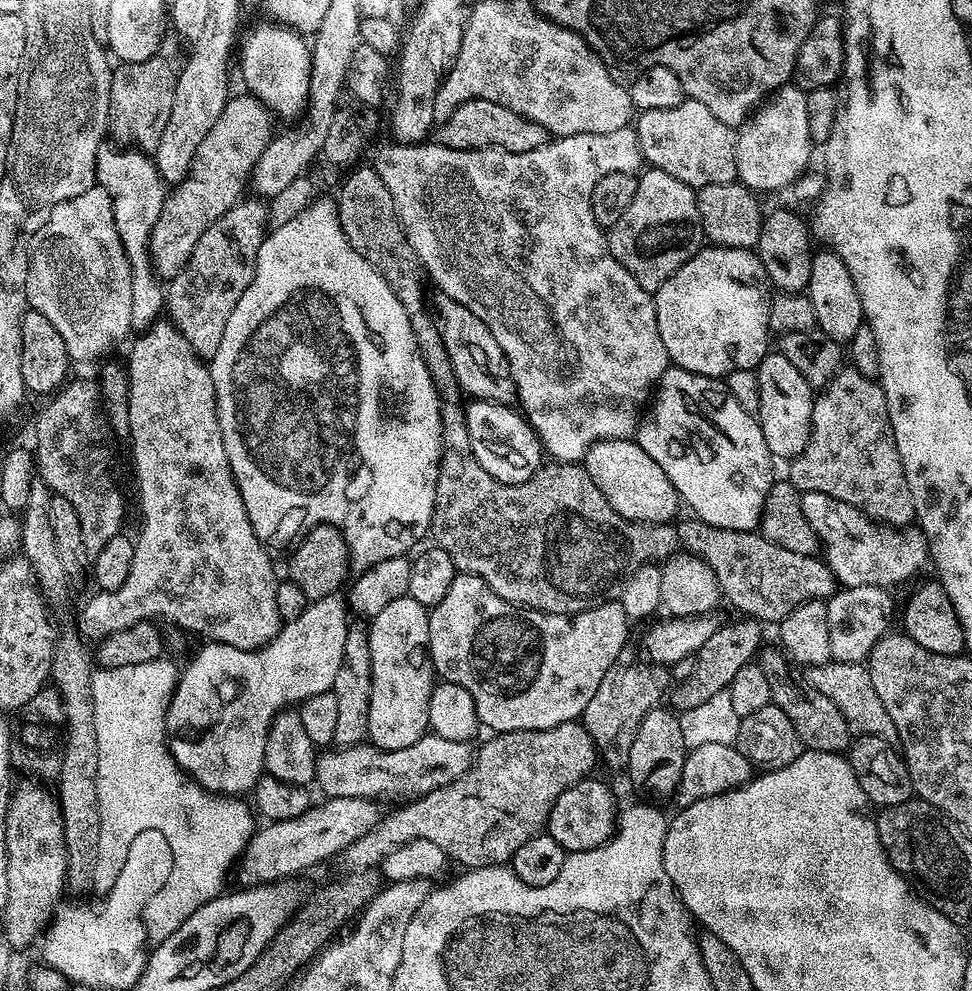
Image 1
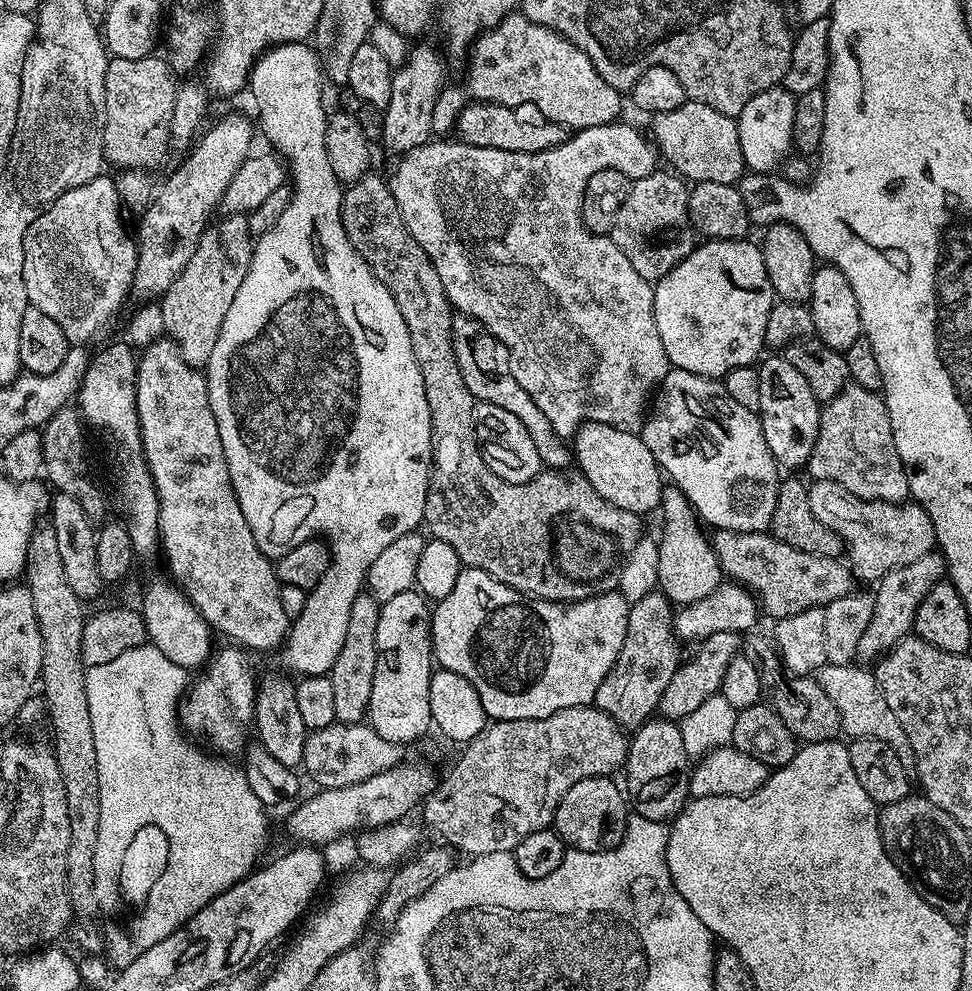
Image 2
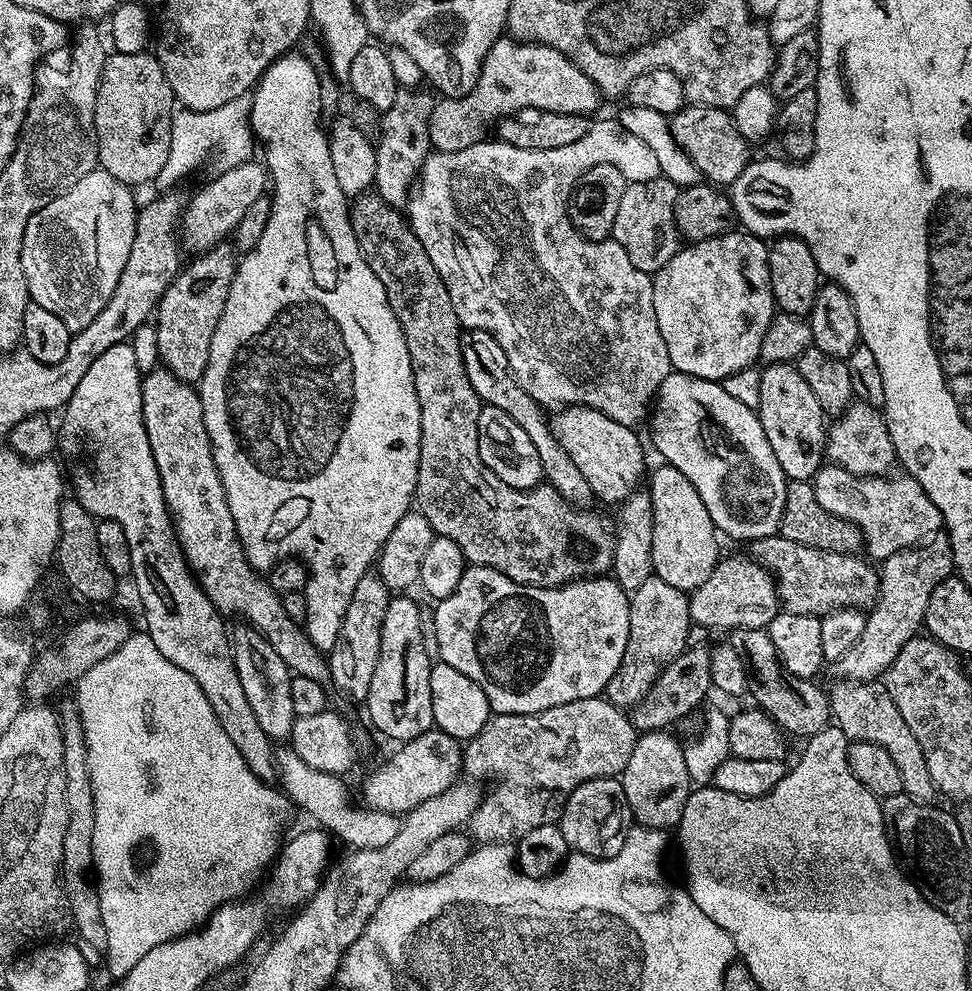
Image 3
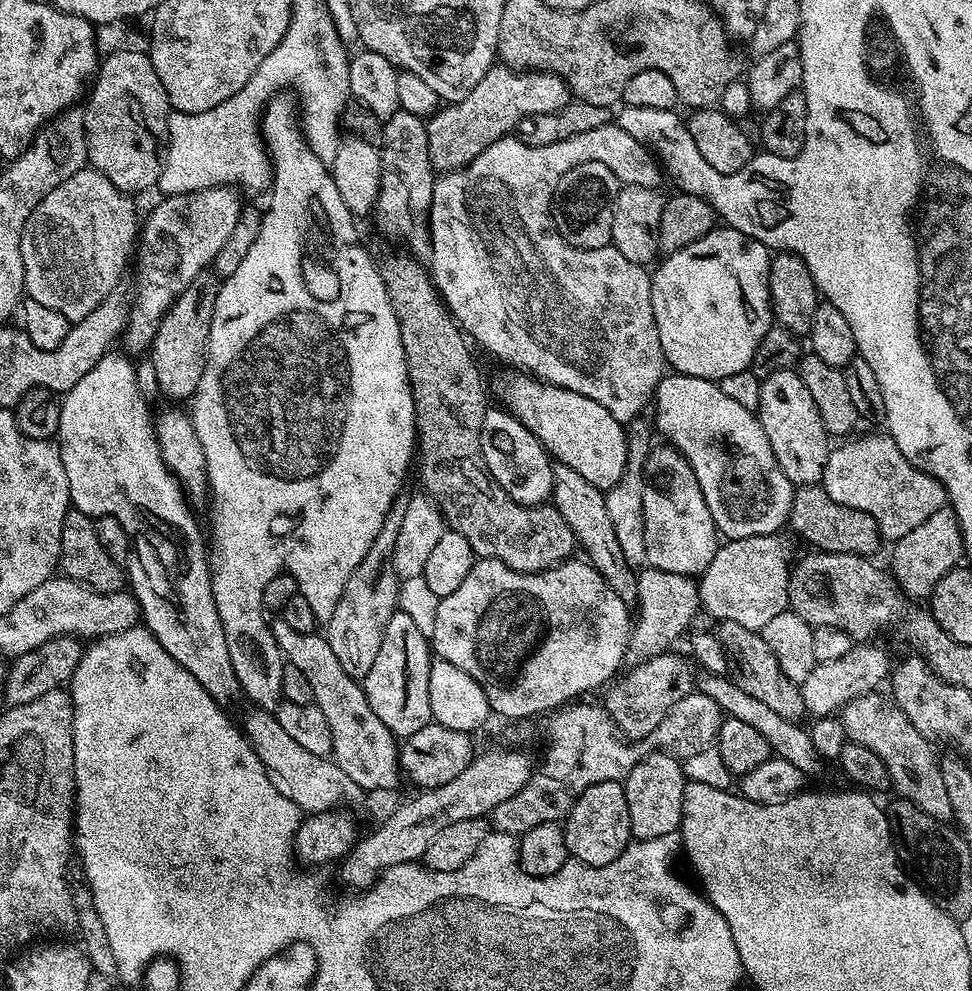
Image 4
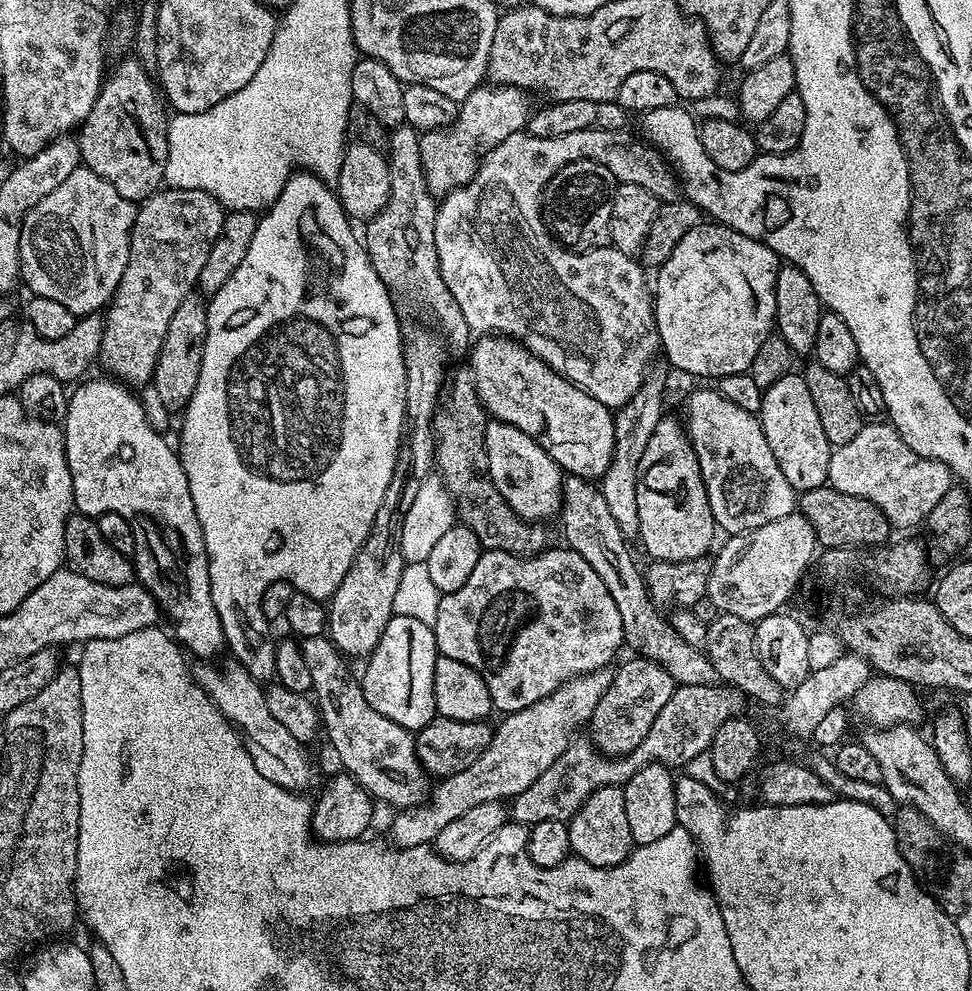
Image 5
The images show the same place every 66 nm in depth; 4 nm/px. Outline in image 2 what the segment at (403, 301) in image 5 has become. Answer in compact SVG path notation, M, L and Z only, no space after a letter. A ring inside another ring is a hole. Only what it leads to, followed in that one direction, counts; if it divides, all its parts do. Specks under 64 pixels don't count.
M420 44L408 53L407 62L395 69L390 86L390 102L383 108L382 144L395 154L403 154L433 139L434 102L438 102L444 81L444 60L436 48Z

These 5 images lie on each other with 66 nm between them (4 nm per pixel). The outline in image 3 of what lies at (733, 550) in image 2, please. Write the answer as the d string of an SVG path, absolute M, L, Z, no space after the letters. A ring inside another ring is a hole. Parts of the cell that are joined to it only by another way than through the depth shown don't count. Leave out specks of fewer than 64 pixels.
M779 534L757 540L751 548L756 563L771 572L785 612L822 617L839 608L868 610L876 603L880 592L879 571L867 559L859 560L859 555L843 556L814 546L802 546L802 542L790 542L790 538Z

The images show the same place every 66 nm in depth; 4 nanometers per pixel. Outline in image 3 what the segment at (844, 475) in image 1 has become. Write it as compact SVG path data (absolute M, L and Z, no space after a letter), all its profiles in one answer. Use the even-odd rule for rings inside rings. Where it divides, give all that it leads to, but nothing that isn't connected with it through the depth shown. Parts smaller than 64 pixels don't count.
M859 402L849 404L845 412L827 425L824 454L831 463L858 477L891 473L897 463L894 442L883 411Z

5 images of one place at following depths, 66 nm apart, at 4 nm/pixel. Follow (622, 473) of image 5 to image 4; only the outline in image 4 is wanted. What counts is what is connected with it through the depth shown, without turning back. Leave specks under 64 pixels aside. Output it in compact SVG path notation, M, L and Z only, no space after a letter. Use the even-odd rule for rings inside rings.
M637 418L627 421L628 461L622 478L618 478L615 486L604 492L606 510L610 513L610 523L614 525L614 538L618 538L618 547L622 550L622 558L633 566L643 565L646 561L646 522L642 510L642 494L644 493L644 463L648 453L654 447L654 424L651 419Z

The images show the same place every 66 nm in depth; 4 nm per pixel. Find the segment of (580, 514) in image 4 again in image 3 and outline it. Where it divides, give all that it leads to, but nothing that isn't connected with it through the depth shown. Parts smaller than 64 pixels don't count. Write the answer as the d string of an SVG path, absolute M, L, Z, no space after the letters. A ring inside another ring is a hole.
M477 328L465 331L460 338L462 346L462 362L466 366L466 378L470 378L470 386L474 386L474 394L487 406L498 406L502 414L510 414L522 430L530 437L530 442L534 442L534 450L538 450L538 462L542 462L542 470L547 483L553 488L557 488L566 498L566 502L575 504L578 508L587 509L588 503L593 503L594 497L590 490L590 482L586 482L585 476L578 470L578 465L570 459L570 454L562 450L562 442L554 438L552 427L544 418L542 406L516 380L516 375L510 370L506 350L498 346L496 339L489 332L483 332Z

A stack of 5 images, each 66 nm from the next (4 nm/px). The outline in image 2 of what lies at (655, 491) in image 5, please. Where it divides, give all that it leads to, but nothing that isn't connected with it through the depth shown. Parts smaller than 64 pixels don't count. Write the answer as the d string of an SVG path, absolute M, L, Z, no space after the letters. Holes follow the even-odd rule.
M675 486L665 487L660 499L659 515L664 515L664 537L658 543L658 588L673 605L693 604L706 598L722 583L720 563L711 539L698 519L692 503Z

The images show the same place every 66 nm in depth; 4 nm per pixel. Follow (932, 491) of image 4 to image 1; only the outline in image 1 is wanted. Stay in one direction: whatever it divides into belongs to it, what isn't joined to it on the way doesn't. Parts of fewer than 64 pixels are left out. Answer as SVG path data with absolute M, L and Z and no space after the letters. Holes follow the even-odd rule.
M806 492L801 495L800 505L802 514L806 514L806 522L814 530L817 541L822 545L822 559L828 569L834 574L837 585L846 588L874 588L877 590L895 589L895 584L911 578L915 572L920 572L929 563L928 543L923 532L916 526L894 528L881 526L874 520L868 519L863 512L846 502L838 502L826 494Z

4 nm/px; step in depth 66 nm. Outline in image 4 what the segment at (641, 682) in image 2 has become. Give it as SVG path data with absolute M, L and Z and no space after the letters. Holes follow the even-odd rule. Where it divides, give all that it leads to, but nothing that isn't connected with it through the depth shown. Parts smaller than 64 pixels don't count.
M641 567L636 578L634 623L630 628L628 649L624 651L625 661L634 665L669 651L673 647L672 643L683 632L689 631L690 618L694 618L700 607L700 589L693 577L666 574L666 570Z

